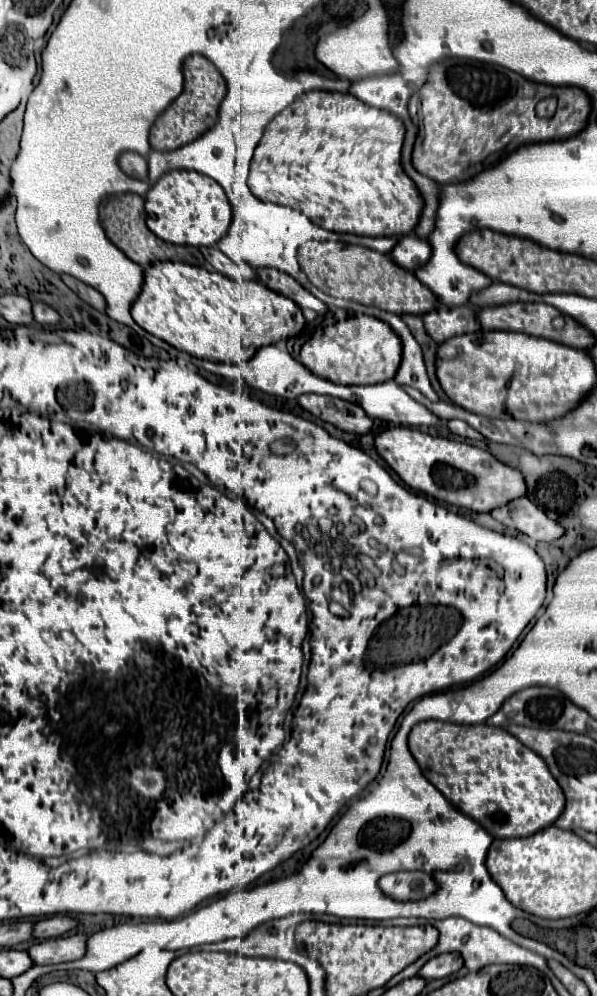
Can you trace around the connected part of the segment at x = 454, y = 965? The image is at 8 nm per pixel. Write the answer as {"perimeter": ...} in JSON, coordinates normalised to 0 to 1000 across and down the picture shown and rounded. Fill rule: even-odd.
{"perimeter":[[[747,956],[747,958],[737,958],[737,960],[727,960],[720,962],[707,974],[700,976],[700,980],[720,984],[720,982],[747,982],[760,976],[767,976],[771,972],[777,970],[777,964],[771,958],[764,956]]]}

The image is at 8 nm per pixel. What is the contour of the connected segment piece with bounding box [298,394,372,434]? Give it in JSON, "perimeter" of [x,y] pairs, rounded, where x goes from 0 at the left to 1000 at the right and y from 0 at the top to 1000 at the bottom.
{"perimeter":[[[509,396],[499,400],[499,406],[526,416],[529,420],[559,426],[563,430],[590,436],[616,436],[623,430],[623,422],[603,412],[600,406],[576,404],[570,400],[556,398],[536,398],[536,396]]]}

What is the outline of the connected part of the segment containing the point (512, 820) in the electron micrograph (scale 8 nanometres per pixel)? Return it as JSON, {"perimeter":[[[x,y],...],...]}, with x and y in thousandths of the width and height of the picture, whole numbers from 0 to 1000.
{"perimeter":[[[714,723],[690,731],[687,755],[707,771],[707,777],[777,817],[794,821],[804,829],[811,829],[827,841],[881,841],[891,839],[931,825],[931,821],[945,815],[945,795],[915,765],[894,757],[884,749],[864,743],[854,735],[834,729],[817,727],[754,727],[737,723]]]}

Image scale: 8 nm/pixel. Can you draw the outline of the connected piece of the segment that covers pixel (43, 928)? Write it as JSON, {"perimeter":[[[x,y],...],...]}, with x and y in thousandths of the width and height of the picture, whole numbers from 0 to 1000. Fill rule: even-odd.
{"perimeter":[[[94,918],[94,920],[80,920],[60,926],[57,930],[57,942],[64,944],[77,944],[77,942],[94,942],[104,940],[117,934],[124,934],[134,926],[127,922],[107,920],[107,918]]]}

